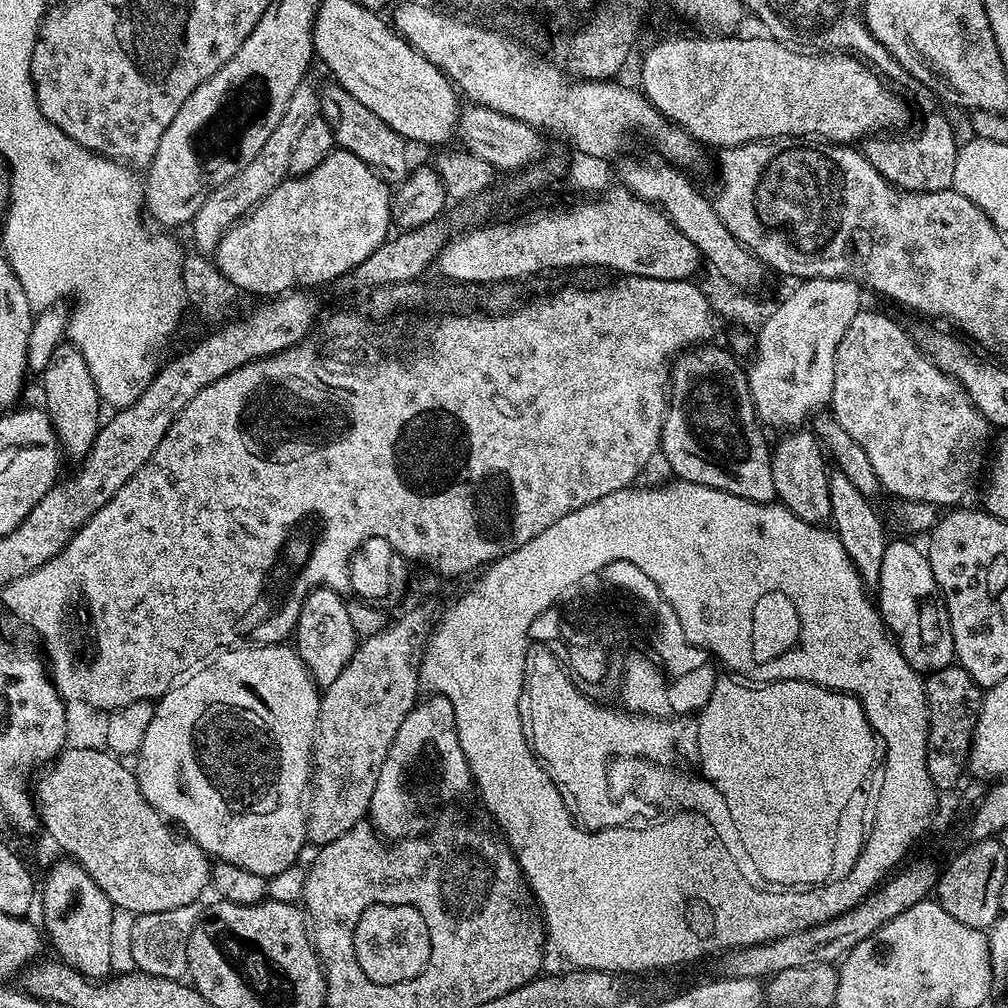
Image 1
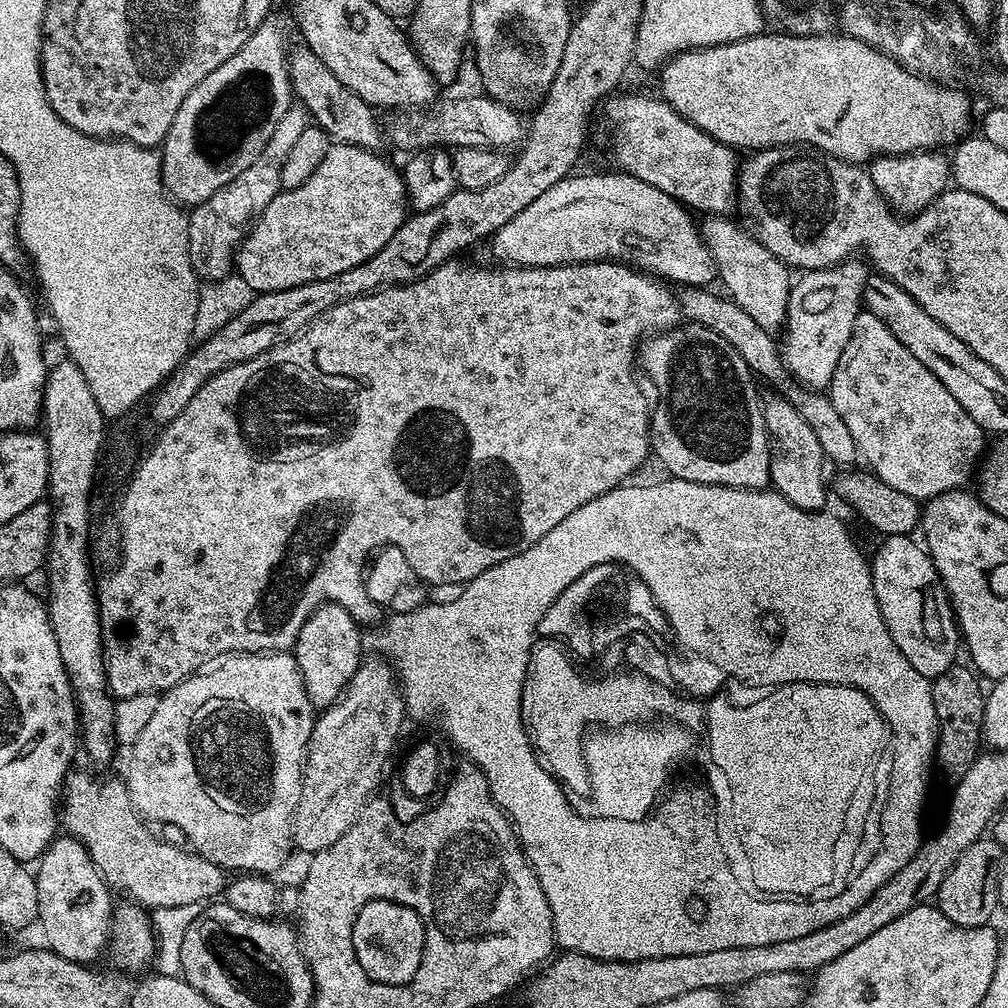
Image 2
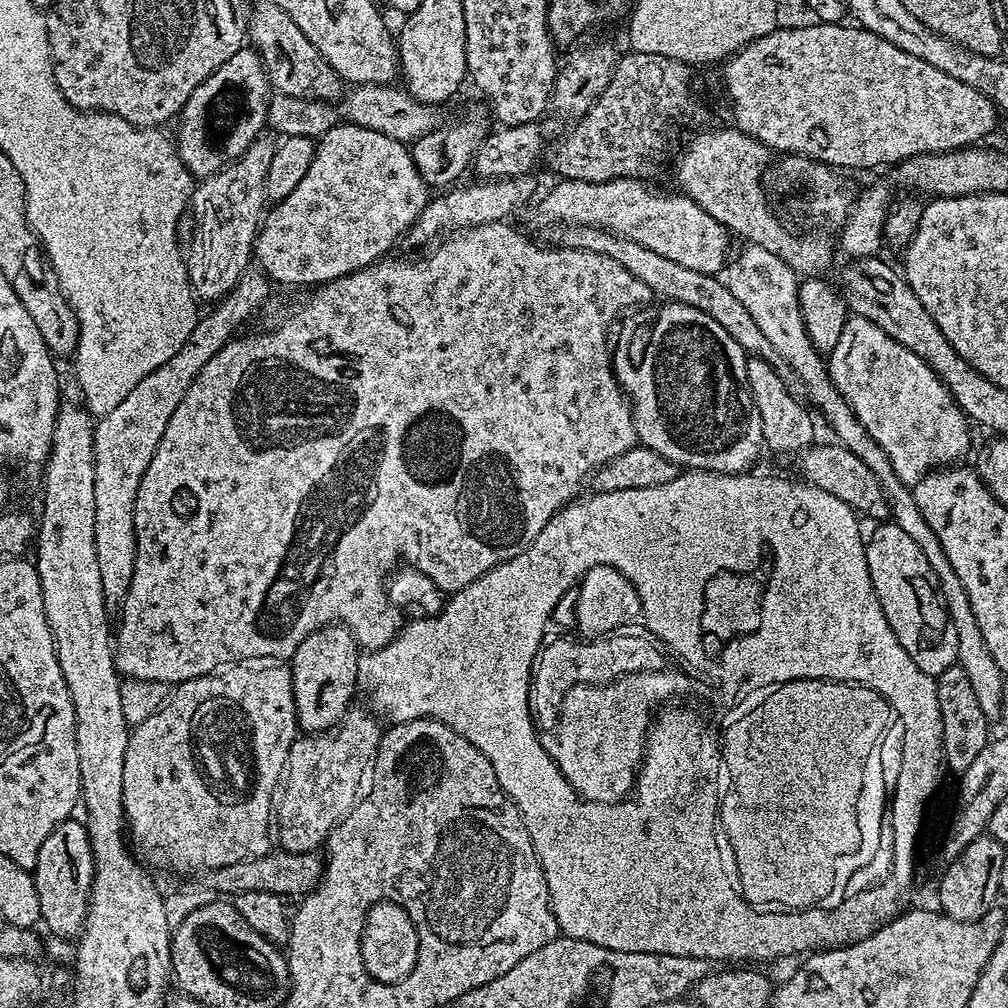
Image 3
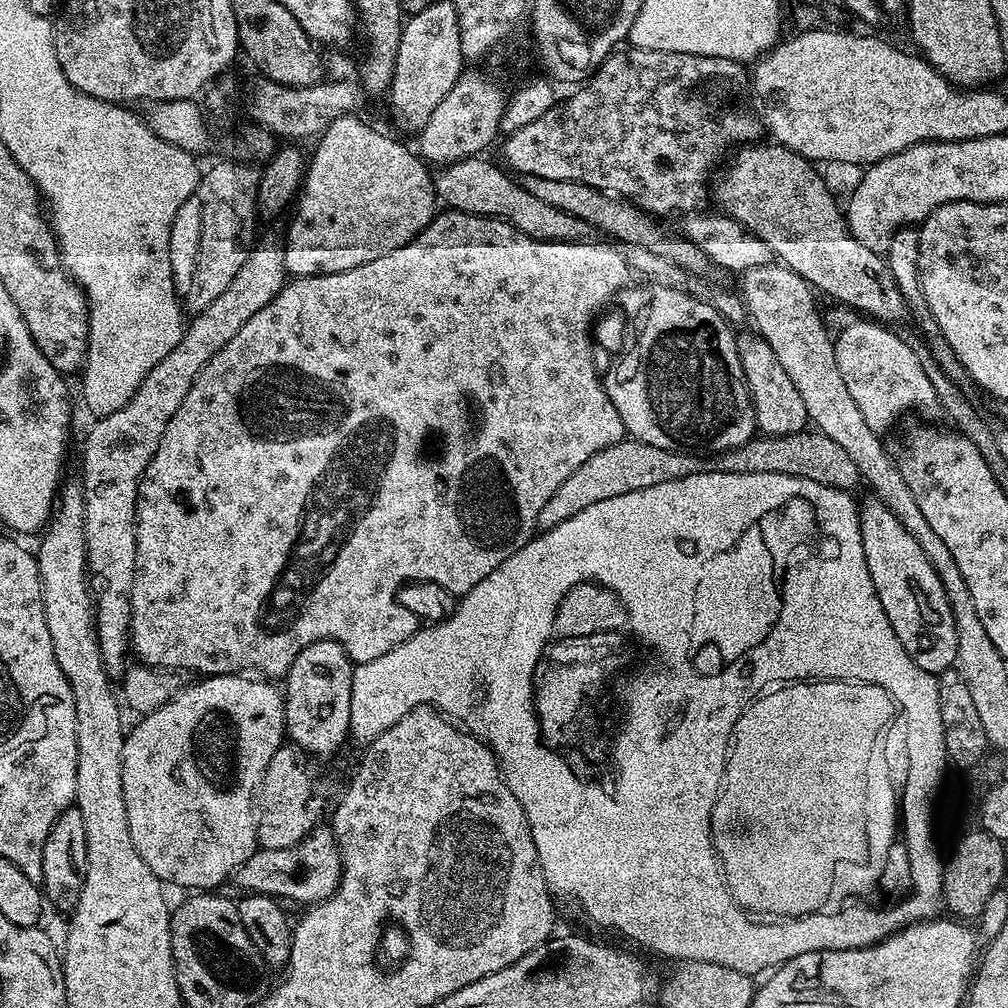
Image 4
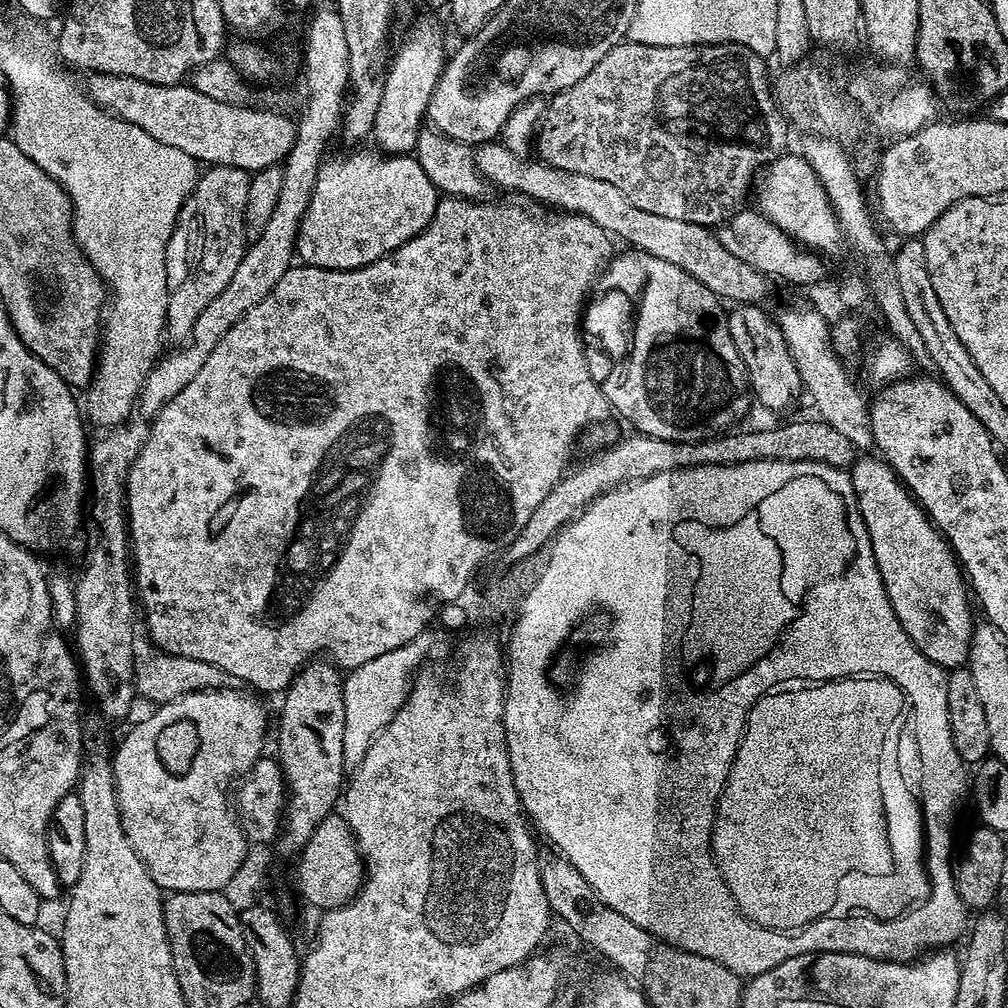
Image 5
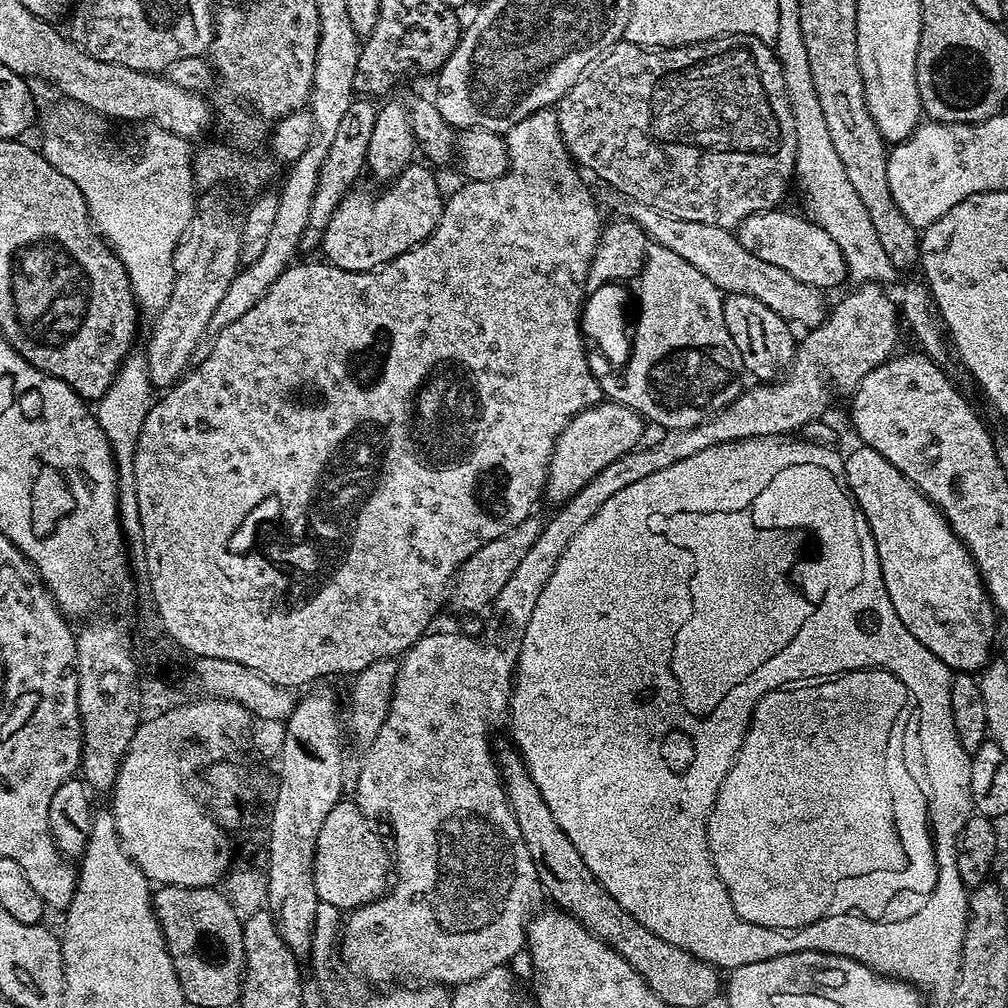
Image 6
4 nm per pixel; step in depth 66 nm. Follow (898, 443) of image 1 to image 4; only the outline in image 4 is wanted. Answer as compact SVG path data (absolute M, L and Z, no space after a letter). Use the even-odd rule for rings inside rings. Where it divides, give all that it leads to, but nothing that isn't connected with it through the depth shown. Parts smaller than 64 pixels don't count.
M860 318L860 321L848 325L840 336L838 334L834 342L835 358L843 381L867 424L877 432L890 427L912 406L924 412L939 407L934 387L920 363L918 350L887 328L879 321Z

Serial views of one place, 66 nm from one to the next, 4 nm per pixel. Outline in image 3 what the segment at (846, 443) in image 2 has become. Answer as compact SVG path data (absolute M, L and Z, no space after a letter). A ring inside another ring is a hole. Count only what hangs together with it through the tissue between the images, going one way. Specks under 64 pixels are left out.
M559 222L551 226L553 226L551 243L555 247L607 254L610 258L614 258L614 262L618 262L618 266L630 270L630 274L634 274L638 282L646 282L646 286L650 286L650 290L657 297L661 296L661 301L694 306L694 310L702 310L702 314L710 314L710 318L714 318L714 322L718 322L718 326L722 326L722 330L726 330L726 334L730 334L730 338L734 338L734 342L738 342L738 346L742 346L742 350L749 357L766 361L776 371L778 378L786 382L790 394L794 394L797 398L805 395L802 378L798 378L798 374L794 374L786 358L782 358L782 354L774 350L774 345L767 340L766 334L762 334L758 322L754 322L754 318L750 318L750 314L746 311L746 306L742 306L742 302L738 302L738 298L730 294L727 283L719 275L698 273L696 270L690 270L689 267L680 266L678 262L672 262L661 254L647 249L646 246L628 240L618 233L609 232L605 228Z

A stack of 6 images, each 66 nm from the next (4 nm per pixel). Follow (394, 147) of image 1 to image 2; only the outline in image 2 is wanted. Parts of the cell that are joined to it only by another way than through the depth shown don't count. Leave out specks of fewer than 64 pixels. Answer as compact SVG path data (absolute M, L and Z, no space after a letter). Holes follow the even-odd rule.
M306 46L291 49L288 52L288 77L292 83L293 97L314 117L315 123L328 133L337 144L358 144L369 150L379 149L382 140L382 124L376 121L373 105L367 104L354 90L342 86L338 78L334 78L330 66L318 58Z

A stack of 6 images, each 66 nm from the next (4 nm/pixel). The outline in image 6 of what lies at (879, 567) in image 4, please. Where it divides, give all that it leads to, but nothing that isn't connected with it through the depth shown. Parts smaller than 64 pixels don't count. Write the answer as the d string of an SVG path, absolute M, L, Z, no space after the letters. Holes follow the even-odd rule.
M856 446L844 460L842 479L872 527L884 585L890 594L890 602L894 602L894 614L902 618L902 626L906 626L922 646L942 658L953 673L979 673L993 655L992 639L995 641L998 636L997 613L968 548L956 537L944 515L897 468L890 466L878 450Z

